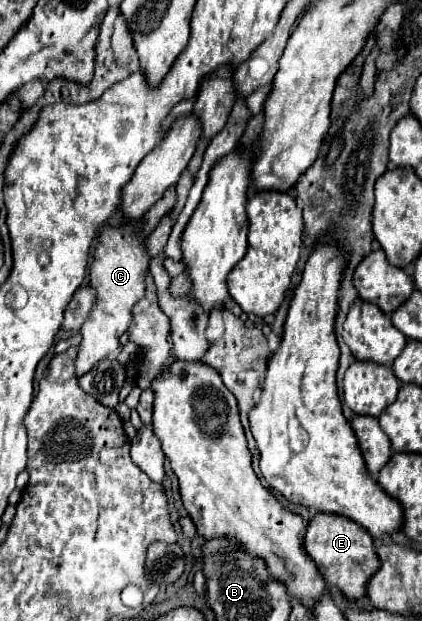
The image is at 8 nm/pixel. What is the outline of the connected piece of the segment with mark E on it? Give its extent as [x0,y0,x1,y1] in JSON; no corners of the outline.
[304,513,380,601]

